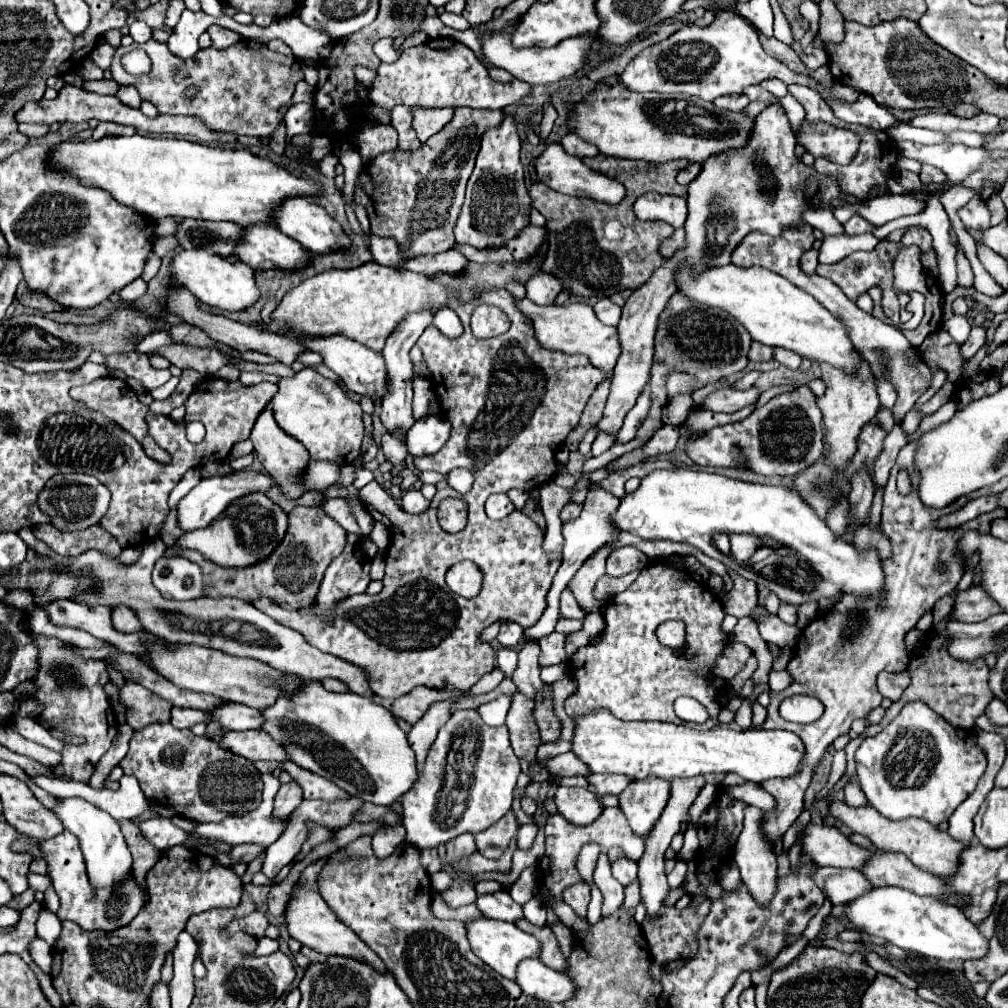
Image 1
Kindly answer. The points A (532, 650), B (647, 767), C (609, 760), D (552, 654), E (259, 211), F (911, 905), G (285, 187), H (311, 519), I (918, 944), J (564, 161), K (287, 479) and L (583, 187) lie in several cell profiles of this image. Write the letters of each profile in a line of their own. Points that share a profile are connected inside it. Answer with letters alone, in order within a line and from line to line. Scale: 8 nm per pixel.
A
B C
D
E G
F I
H
J L
K

